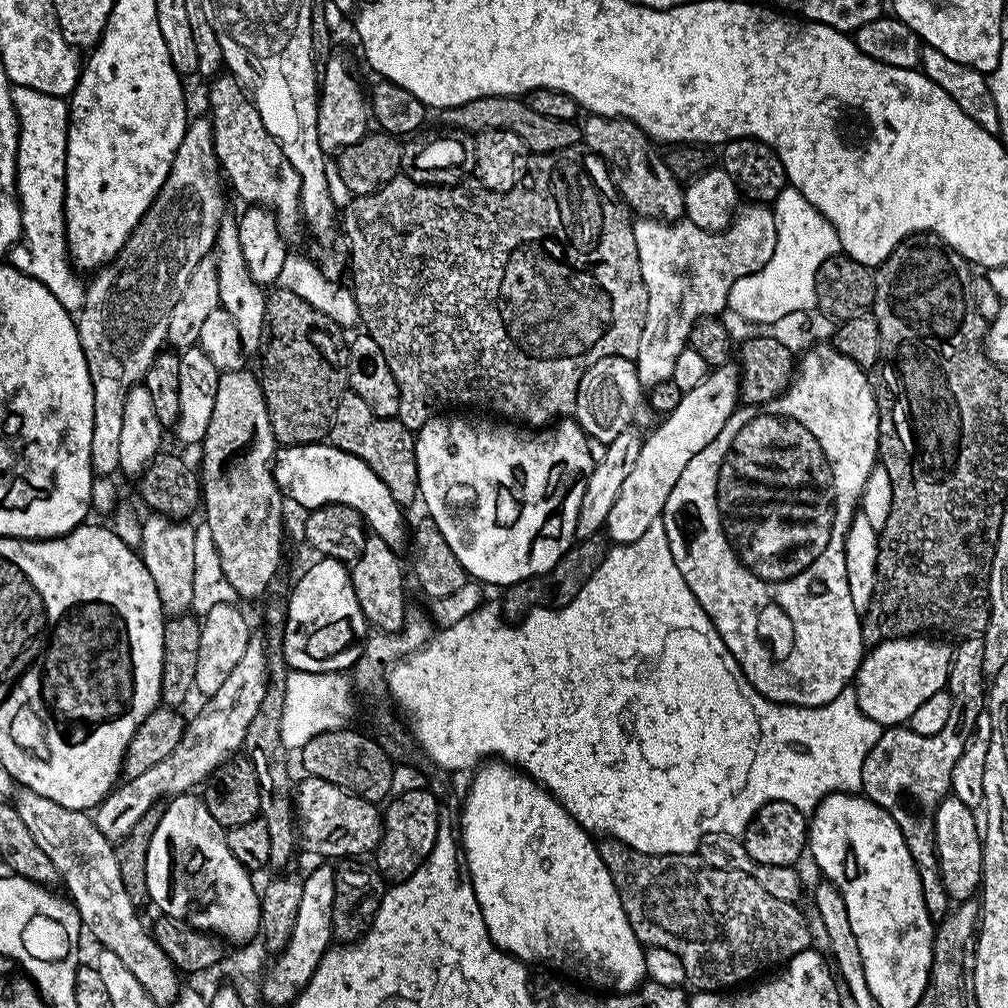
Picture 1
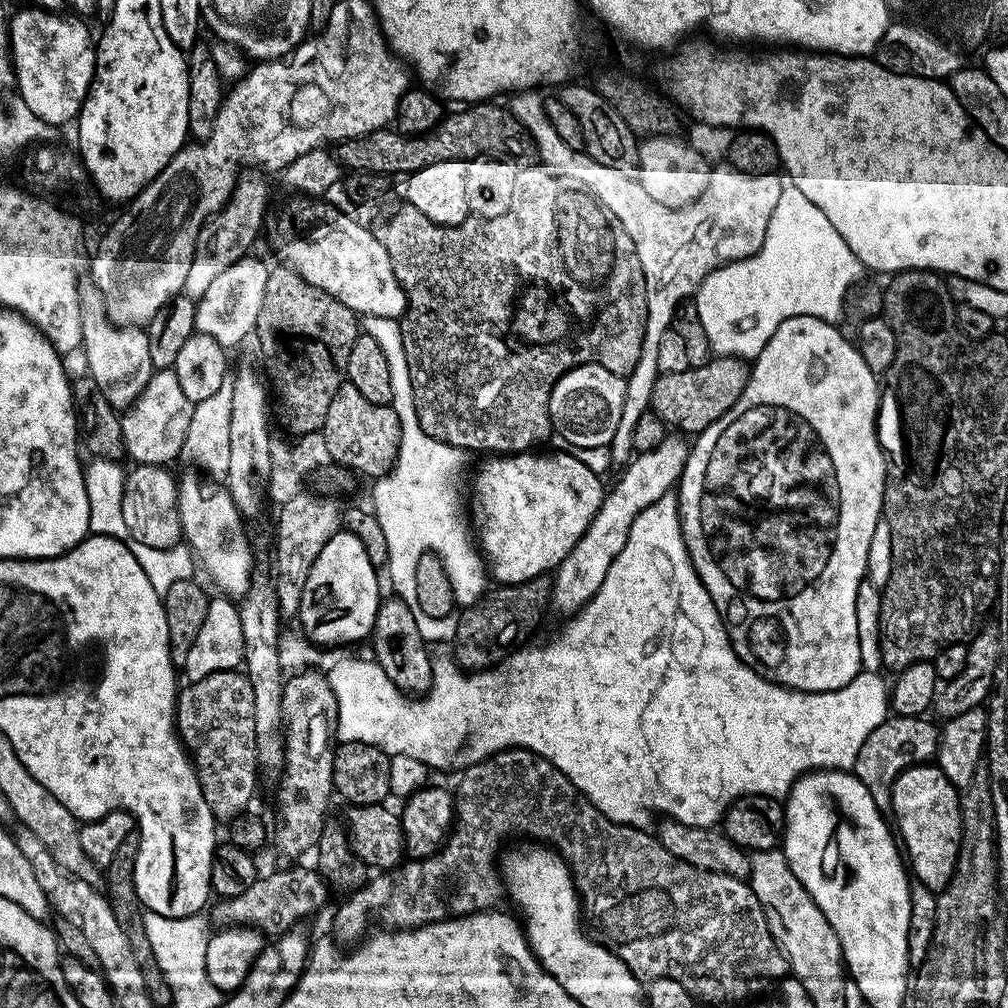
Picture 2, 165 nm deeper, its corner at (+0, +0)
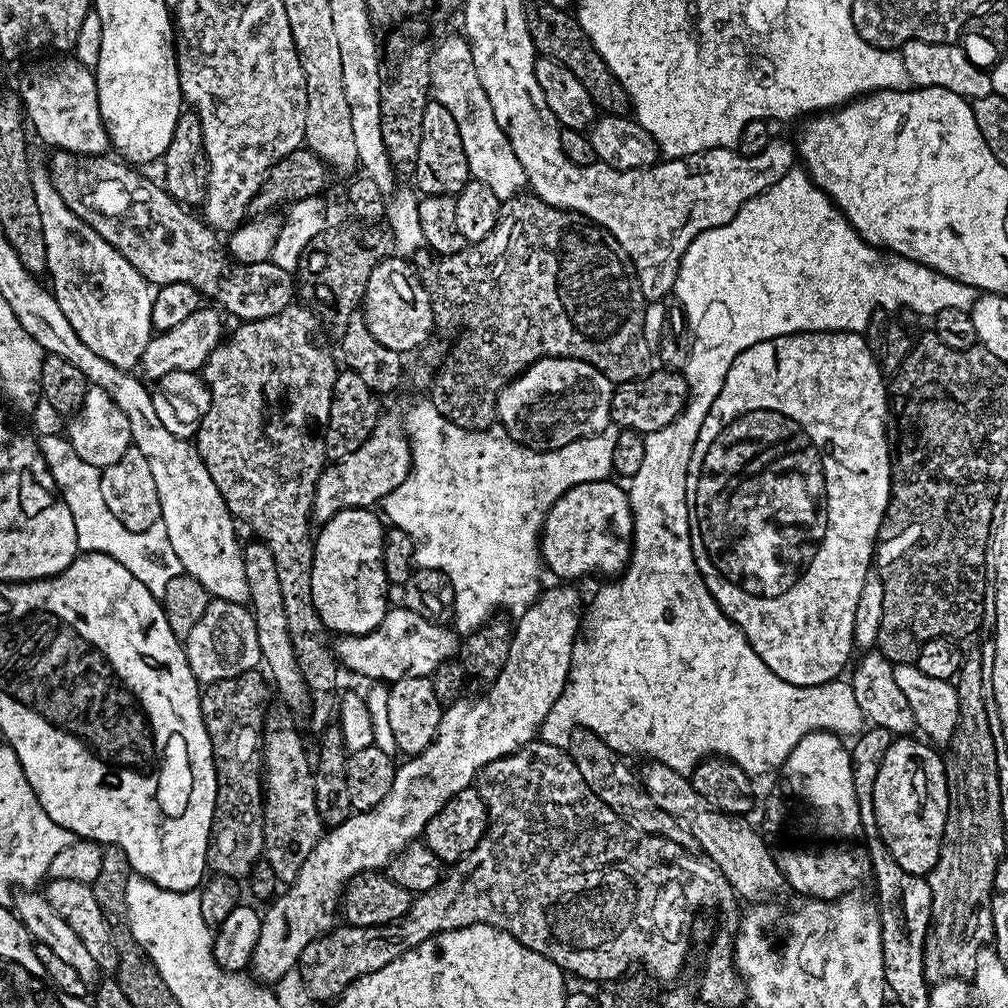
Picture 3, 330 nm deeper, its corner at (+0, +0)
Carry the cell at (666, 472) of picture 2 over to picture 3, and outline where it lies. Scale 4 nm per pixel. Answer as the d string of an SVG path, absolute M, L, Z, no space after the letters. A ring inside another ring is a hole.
M576 586L560 587L564 588L545 587L535 602L515 621L516 628L514 624L514 631L508 642L510 654L506 658L506 666L502 666L498 678L487 685L485 692L488 693L477 700L465 698L449 703L444 708L434 742L430 742L424 752L407 757L403 761L405 764L401 763L397 767L390 794L386 794L386 798L382 798L378 806L365 812L353 812L346 818L346 822L329 827L321 835L314 850L310 850L306 862L302 862L298 878L287 885L288 892L281 891L267 905L268 913L265 911L260 921L260 937L255 943L250 965L257 981L269 984L281 980L286 973L297 967L302 950L309 940L315 940L321 933L332 931L338 920L336 911L344 894L344 886L349 880L353 880L360 872L387 869L392 857L397 856L408 844L419 841L430 818L434 818L434 814L438 814L438 810L442 810L442 806L446 806L446 802L450 802L454 794L469 787L487 764L508 756L537 739L541 722L546 714L550 714L554 702L558 702L568 685L574 645L582 628L579 590Z

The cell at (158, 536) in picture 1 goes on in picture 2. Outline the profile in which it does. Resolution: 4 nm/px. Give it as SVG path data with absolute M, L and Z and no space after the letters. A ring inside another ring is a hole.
M136 464L124 478L124 493L122 494L122 518L126 518L126 530L129 536L138 538L151 548L169 549L181 543L180 511L178 510L178 480L171 476L167 467L158 465Z

